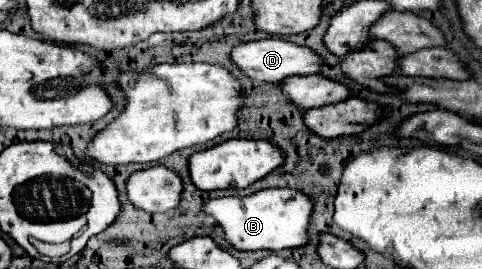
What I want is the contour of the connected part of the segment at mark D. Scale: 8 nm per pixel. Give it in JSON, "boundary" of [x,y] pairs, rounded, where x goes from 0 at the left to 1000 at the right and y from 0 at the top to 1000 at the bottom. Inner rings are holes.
{"boundary":[[[556,141],[556,149],[498,164],[481,186],[481,223],[519,290],[539,297],[539,305],[564,305],[564,312],[581,312],[606,283],[639,283],[639,275],[668,268],[668,216],[647,178],[598,156],[598,149],[581,149],[581,141]]]}

